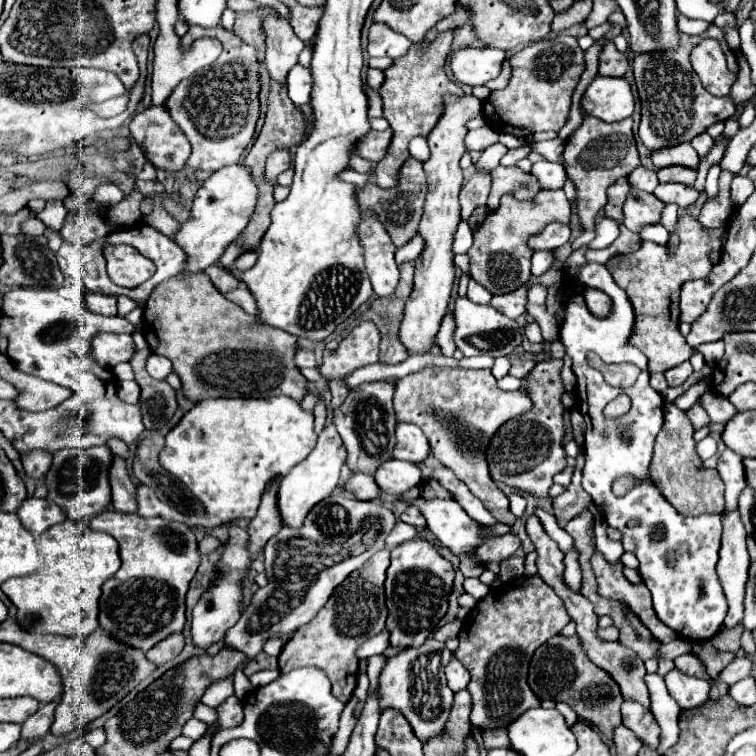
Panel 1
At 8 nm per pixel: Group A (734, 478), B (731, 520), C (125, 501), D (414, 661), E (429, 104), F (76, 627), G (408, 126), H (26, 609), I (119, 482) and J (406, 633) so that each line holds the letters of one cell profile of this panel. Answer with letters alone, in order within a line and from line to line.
A
B
C I
D
E G
F H
J

